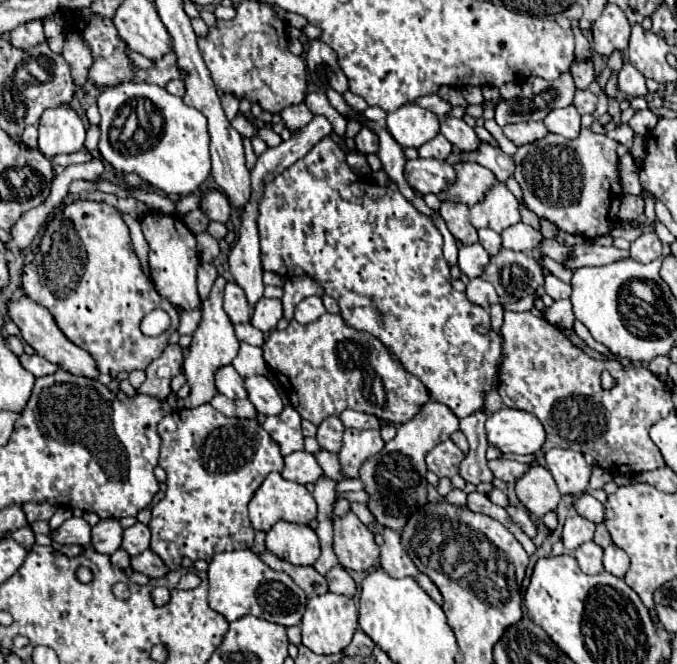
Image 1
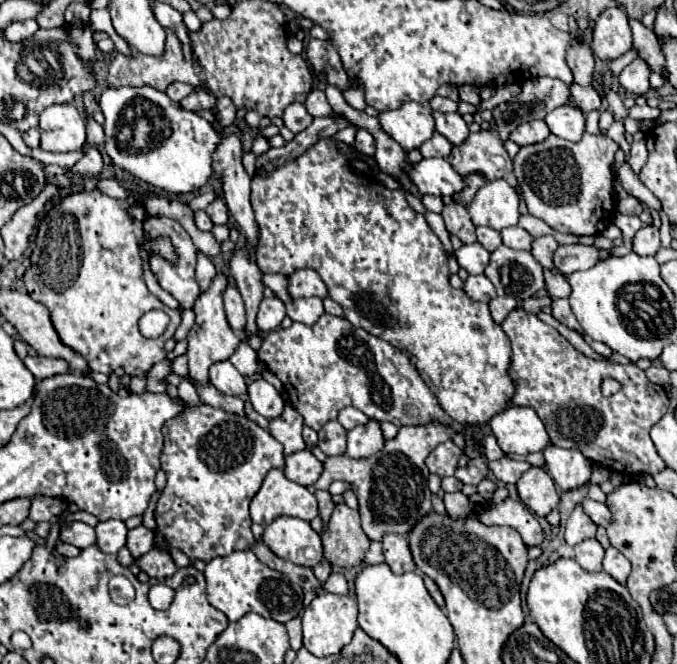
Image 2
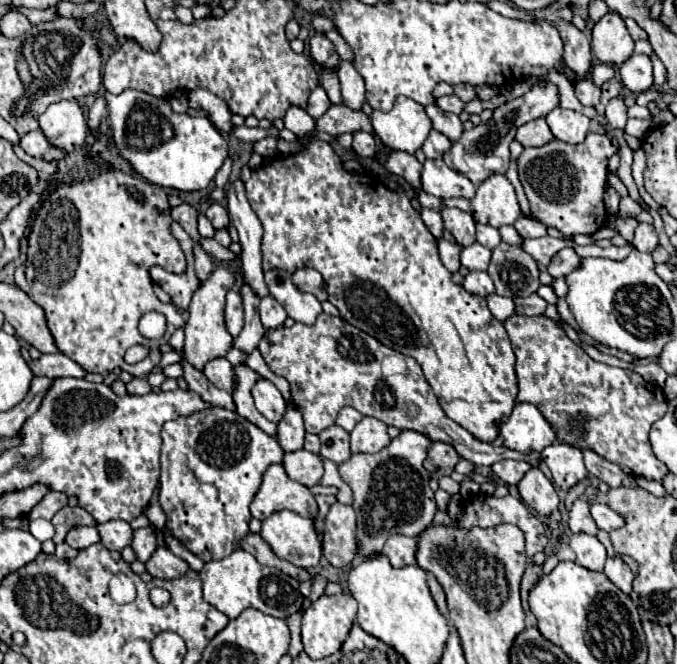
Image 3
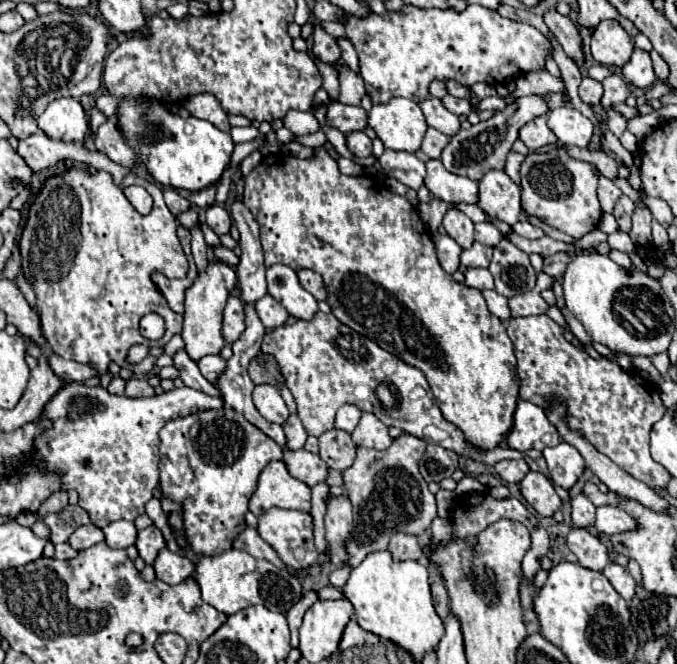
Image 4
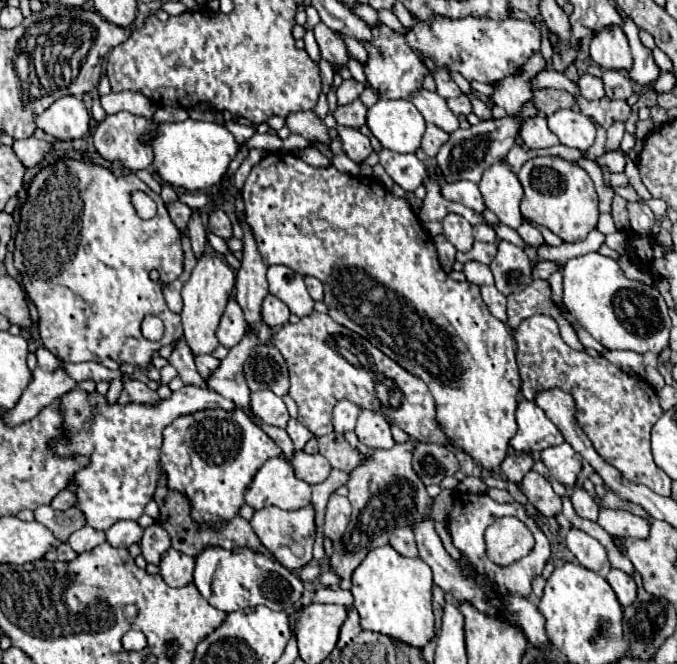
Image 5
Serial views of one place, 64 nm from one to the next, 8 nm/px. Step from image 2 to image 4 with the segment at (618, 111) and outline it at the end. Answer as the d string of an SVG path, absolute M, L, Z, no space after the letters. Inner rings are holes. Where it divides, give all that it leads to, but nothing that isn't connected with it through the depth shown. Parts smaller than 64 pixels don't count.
M610 108L610 110L608 110L606 122L608 122L608 128L610 128L616 136L622 136L622 132L626 130L626 118L624 118L624 116L620 116L620 112L616 112L614 108Z

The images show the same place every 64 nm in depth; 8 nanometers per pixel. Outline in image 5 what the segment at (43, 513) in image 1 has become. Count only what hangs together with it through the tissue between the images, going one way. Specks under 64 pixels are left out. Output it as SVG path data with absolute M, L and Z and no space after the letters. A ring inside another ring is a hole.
M60 490L58 494L56 494L56 498L50 502L50 506L54 508L54 510L68 510L70 506L74 506L76 504L76 496L70 492L70 490Z

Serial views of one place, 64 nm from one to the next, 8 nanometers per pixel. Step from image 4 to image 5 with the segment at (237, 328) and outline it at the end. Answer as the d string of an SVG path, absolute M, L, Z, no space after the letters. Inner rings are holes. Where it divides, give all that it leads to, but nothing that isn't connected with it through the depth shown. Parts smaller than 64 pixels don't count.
M230 298L230 302L222 314L220 328L216 332L220 344L226 348L236 346L242 340L242 336L246 334L246 328L248 328L248 324L244 324L244 314L240 312L240 306L236 304L234 298Z

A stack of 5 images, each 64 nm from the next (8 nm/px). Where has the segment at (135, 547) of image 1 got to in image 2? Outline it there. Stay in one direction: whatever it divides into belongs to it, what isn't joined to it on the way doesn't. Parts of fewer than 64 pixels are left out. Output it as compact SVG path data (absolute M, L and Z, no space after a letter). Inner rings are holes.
M146 526L132 528L132 530L128 530L126 548L130 550L130 554L132 554L134 558L140 558L142 554L146 554L148 550L154 548L154 534L152 534Z

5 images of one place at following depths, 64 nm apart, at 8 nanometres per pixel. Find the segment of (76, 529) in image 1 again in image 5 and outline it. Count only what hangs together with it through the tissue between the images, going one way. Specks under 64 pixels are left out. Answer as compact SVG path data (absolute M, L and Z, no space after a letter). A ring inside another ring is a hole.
M84 526L84 528L76 530L76 532L68 538L68 544L70 544L78 554L82 554L82 552L88 552L88 550L96 548L96 546L102 544L104 540L106 540L106 536L104 536L102 530L96 530L96 528L92 528L92 526Z

